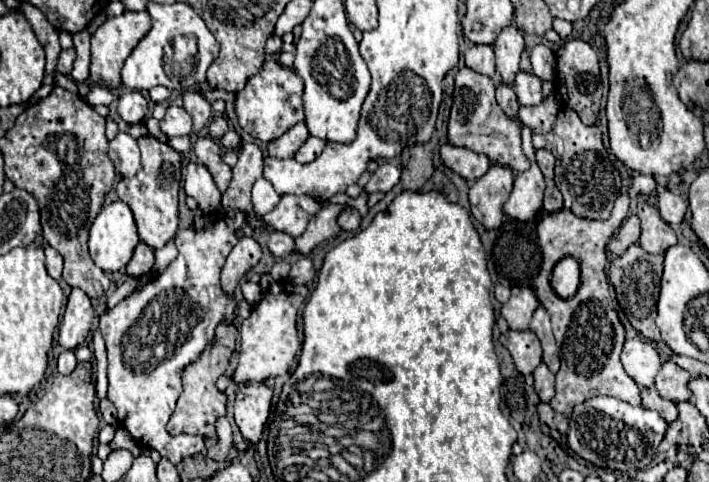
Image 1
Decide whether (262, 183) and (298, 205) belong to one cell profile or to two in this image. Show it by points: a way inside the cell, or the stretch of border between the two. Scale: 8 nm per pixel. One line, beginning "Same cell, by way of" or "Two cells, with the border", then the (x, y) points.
Two cells, with the border (262, 217), (265, 214), (267, 214), (267, 212), (271, 212), (271, 210), (275, 208), (275, 206), (279, 203), (280, 195)

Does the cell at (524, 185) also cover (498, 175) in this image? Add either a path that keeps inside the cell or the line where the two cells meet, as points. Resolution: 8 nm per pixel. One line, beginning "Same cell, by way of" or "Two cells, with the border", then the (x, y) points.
Two cells, with the border (506, 218), (502, 207), (503, 204), (507, 201), (509, 194), (511, 194), (511, 190), (513, 189), (515, 174)

